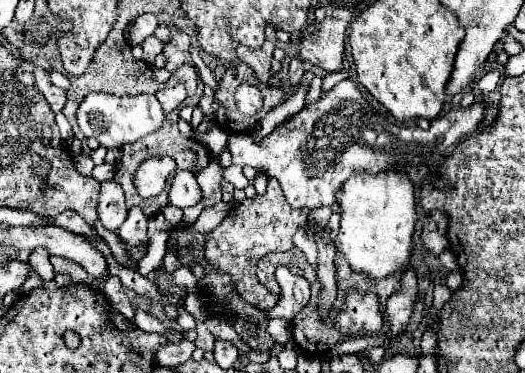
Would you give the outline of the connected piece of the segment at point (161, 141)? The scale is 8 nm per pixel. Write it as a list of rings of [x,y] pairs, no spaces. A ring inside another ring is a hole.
[[[184,105],[178,106],[171,114],[165,116],[163,128],[161,128],[159,132],[153,132],[153,134],[149,134],[149,136],[137,140],[137,142],[133,142],[133,144],[125,144],[125,146],[123,146],[123,158],[121,158],[121,162],[119,162],[119,166],[117,166],[115,182],[119,182],[119,184],[123,186],[123,190],[125,190],[127,208],[139,206],[147,216],[151,216],[151,214],[159,212],[159,210],[167,204],[165,194],[159,196],[159,198],[147,198],[147,200],[143,200],[143,198],[137,194],[135,184],[133,184],[133,174],[135,174],[137,166],[139,166],[143,160],[147,160],[147,158],[151,158],[151,156],[155,156],[155,154],[167,154],[167,156],[171,156],[171,158],[177,162],[177,170],[191,170],[193,174],[197,174],[199,170],[203,170],[203,168],[209,164],[211,158],[209,158],[207,148],[205,148],[203,144],[195,142],[193,138],[183,138],[178,130],[179,112],[183,106]]]

